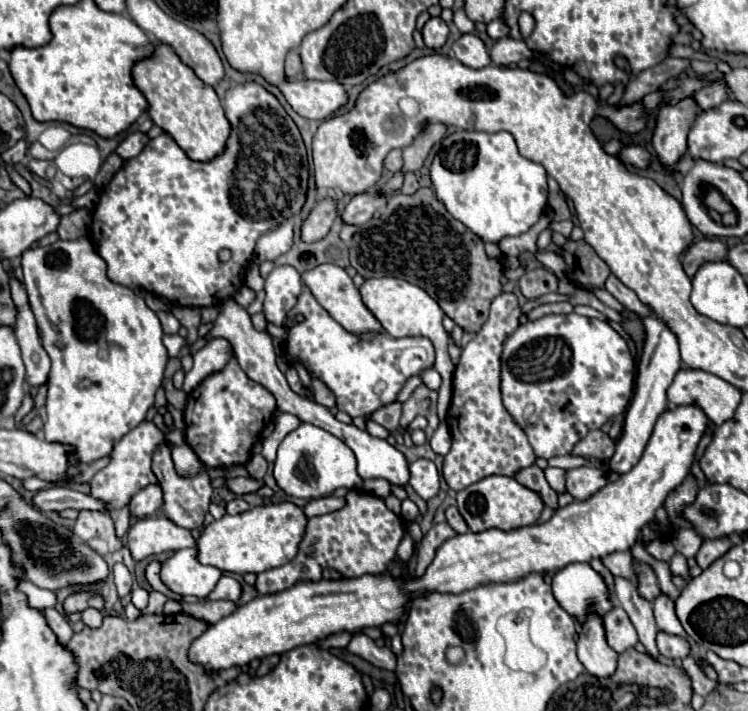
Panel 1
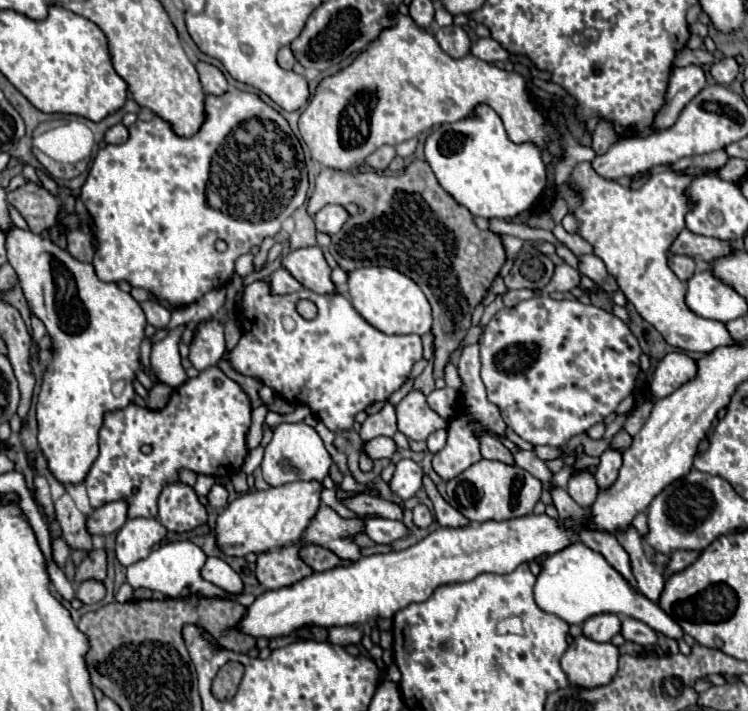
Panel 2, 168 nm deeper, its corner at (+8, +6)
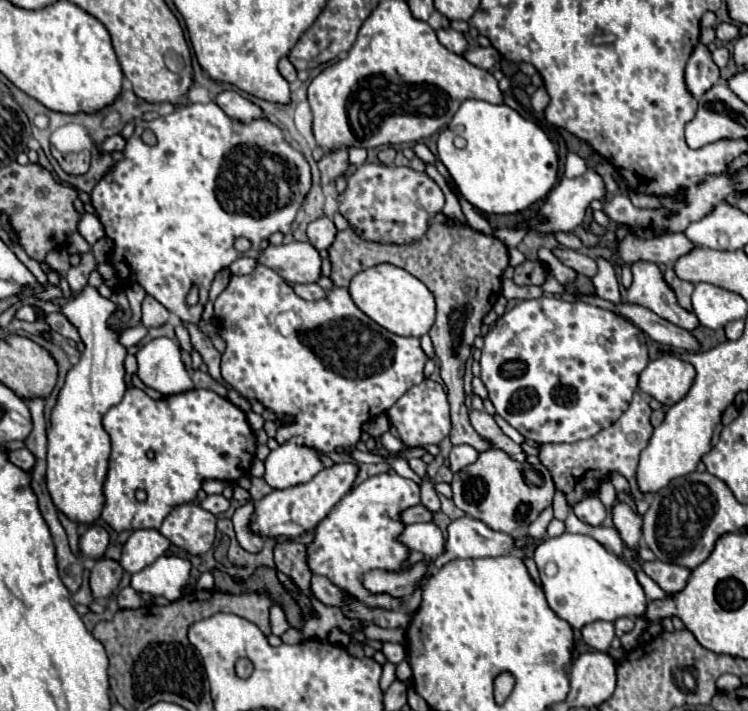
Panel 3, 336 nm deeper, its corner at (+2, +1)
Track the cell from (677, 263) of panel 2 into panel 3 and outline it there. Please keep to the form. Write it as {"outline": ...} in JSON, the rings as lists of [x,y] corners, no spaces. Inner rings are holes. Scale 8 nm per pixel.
{"outline":[[[668,267],[668,269],[664,271],[664,279],[670,283],[670,287],[674,287],[676,295],[678,295],[678,303],[682,303],[682,307],[686,307],[686,309],[692,309],[690,295],[692,295],[692,291],[694,291],[694,285],[692,285],[690,281],[682,281],[682,279],[674,273],[672,267]]]}

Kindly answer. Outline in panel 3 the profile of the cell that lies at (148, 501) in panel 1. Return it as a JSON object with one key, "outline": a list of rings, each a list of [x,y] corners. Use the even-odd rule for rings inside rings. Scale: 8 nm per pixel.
{"outline":[[[90,525],[86,533],[80,537],[80,551],[86,557],[100,559],[110,543],[110,535],[102,525]]]}

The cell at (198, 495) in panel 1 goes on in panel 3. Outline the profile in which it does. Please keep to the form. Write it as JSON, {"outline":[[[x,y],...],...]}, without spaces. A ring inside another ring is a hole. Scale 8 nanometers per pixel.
{"outline":[[[182,503],[164,519],[160,533],[186,553],[202,555],[214,541],[216,517],[196,503]]]}

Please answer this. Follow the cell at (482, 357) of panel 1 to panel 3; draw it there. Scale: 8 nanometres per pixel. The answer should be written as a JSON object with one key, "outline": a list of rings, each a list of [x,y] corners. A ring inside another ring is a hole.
{"outline":[[[456,445],[456,447],[452,447],[448,459],[450,459],[450,471],[458,473],[478,459],[478,451],[470,445]]]}

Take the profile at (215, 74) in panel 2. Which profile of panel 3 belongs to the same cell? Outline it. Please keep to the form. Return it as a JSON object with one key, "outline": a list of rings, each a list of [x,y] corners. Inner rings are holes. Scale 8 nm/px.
{"outline":[[[222,91],[216,97],[216,103],[222,107],[226,115],[238,121],[250,121],[256,117],[264,117],[260,107],[256,107],[254,103],[250,103],[248,99],[244,99],[240,93],[234,93],[234,91]]]}

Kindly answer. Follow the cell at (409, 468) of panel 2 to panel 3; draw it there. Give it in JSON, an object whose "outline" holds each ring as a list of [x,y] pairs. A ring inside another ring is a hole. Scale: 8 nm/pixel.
{"outline":[[[396,473],[388,475],[374,475],[360,483],[352,493],[348,493],[322,523],[316,527],[314,543],[308,545],[308,565],[310,571],[316,575],[328,577],[334,585],[342,587],[346,593],[354,595],[356,599],[372,605],[394,609],[402,603],[394,603],[390,595],[378,595],[378,599],[370,599],[366,591],[362,591],[362,575],[370,569],[398,569],[408,555],[408,549],[396,541],[398,533],[404,525],[398,521],[402,509],[420,503],[420,485],[412,479],[404,479]]]}

